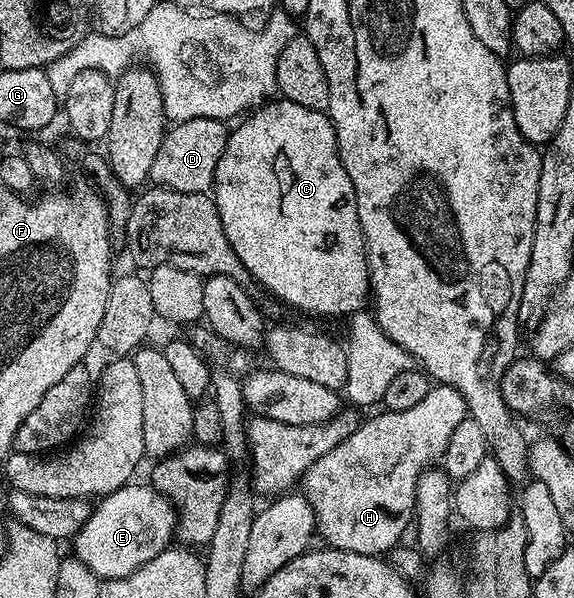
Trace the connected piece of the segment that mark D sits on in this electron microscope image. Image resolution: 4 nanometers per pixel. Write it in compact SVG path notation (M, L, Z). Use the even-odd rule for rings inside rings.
M195 117L195 121L174 123L166 130L163 145L155 153L149 179L158 187L166 187L179 193L205 193L213 186L219 157L229 140L230 128L220 119Z

